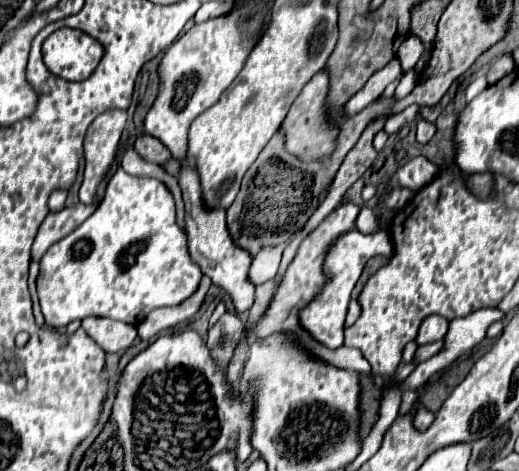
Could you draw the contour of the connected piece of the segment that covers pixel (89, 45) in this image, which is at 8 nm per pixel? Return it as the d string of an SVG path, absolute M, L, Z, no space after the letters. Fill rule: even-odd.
M58 29L42 45L46 67L68 81L82 81L94 71L96 65L88 65L90 55L104 53L104 47L90 35L78 29Z

